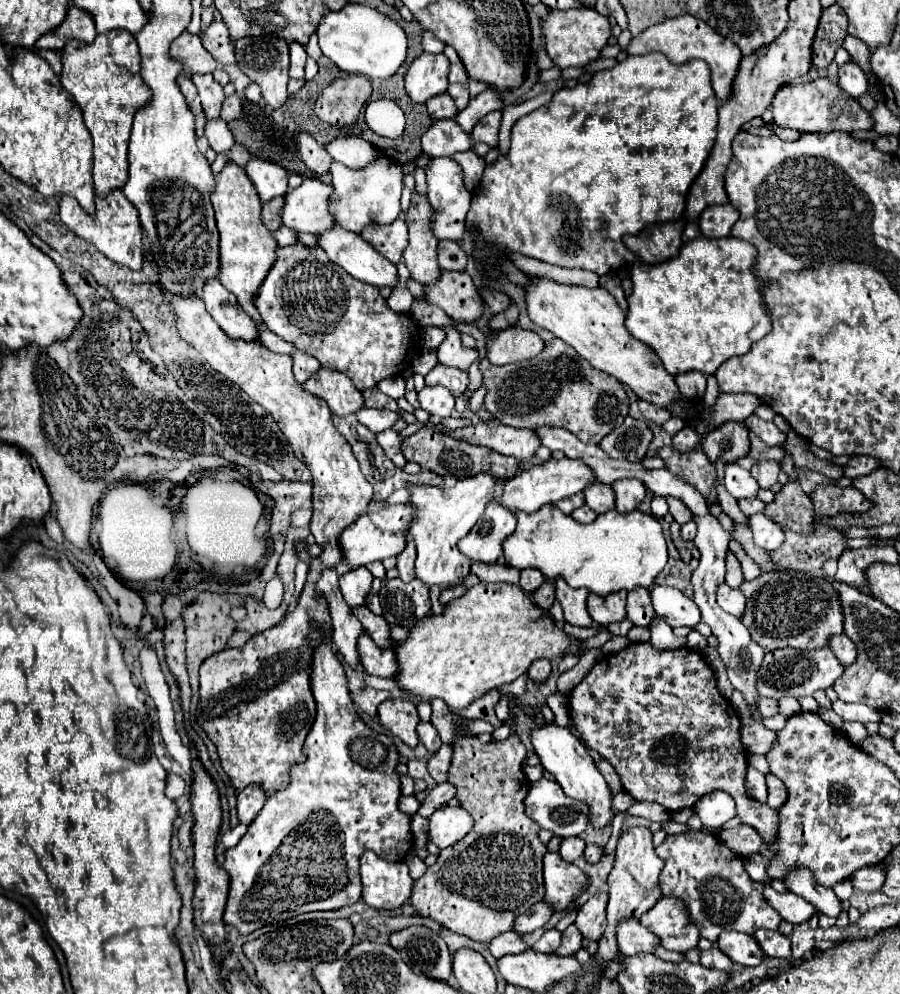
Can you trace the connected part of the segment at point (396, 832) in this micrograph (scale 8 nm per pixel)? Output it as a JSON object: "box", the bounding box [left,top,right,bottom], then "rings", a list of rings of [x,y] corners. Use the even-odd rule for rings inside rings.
{"box":[222,631,414,935],"rings":[[[316,631],[310,637],[314,639],[312,693],[318,709],[304,743],[308,759],[290,769],[290,783],[268,797],[258,817],[250,823],[248,833],[236,847],[226,851],[226,861],[222,865],[230,873],[224,923],[234,925],[242,935],[300,913],[340,909],[358,903],[362,893],[360,855],[364,851],[374,851],[386,861],[404,861],[414,845],[410,831],[412,817],[398,809],[400,775],[396,767],[400,753],[388,735],[372,731],[358,717],[342,663],[330,649],[330,639],[316,639]]]}

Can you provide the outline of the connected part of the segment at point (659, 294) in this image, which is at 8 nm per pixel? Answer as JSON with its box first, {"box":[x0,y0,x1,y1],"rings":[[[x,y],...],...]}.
{"box":[626,237,770,375],"rings":[[[698,237],[694,241],[688,241],[674,259],[656,265],[634,263],[630,271],[632,293],[628,295],[626,313],[628,331],[636,339],[650,345],[662,359],[666,371],[672,375],[680,375],[686,371],[700,371],[704,375],[716,373],[716,369],[726,359],[748,353],[752,343],[756,343],[770,331],[770,317],[762,307],[760,285],[752,273],[754,257],[756,249],[742,239]]]}

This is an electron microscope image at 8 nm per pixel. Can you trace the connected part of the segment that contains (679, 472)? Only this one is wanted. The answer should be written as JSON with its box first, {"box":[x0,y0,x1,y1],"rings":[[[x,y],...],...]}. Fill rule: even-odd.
{"box":[656,447,718,505],"rings":[[[662,447],[656,451],[656,455],[666,463],[666,469],[674,477],[688,481],[688,485],[692,485],[700,495],[704,495],[708,505],[718,503],[716,467],[714,463],[710,463],[710,459],[704,455],[702,449],[694,449],[690,453],[678,453],[672,447]]]}

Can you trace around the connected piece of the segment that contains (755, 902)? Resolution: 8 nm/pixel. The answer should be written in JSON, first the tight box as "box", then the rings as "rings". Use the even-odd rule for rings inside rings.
{"box":[656,833,782,943],"rings":[[[682,833],[668,835],[656,853],[664,861],[660,873],[662,895],[680,897],[690,911],[692,921],[698,925],[700,935],[716,943],[722,931],[756,933],[756,929],[778,929],[782,917],[764,901],[764,885],[752,881],[744,871],[742,859],[732,853],[718,837],[706,833]]]}

